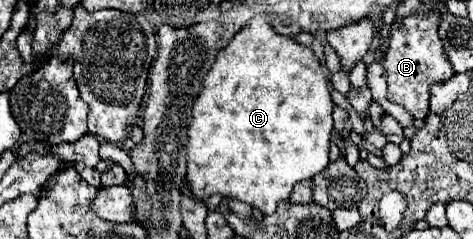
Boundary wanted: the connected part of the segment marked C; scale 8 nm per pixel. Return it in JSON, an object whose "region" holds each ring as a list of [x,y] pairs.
{"region":[[[254,16],[230,44],[218,52],[204,80],[202,94],[194,102],[188,128],[188,184],[202,200],[212,194],[224,194],[256,206],[262,214],[272,214],[278,202],[290,198],[296,182],[308,180],[328,166],[334,106],[332,84],[312,46],[278,34],[272,28],[272,16]]]}

